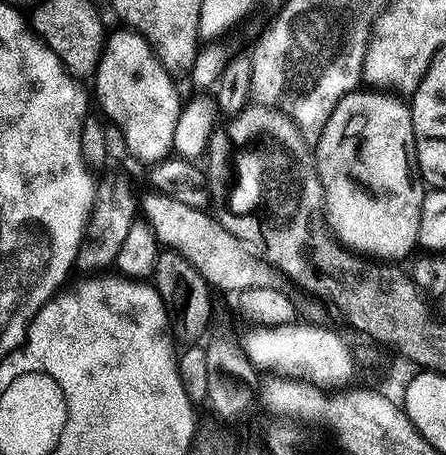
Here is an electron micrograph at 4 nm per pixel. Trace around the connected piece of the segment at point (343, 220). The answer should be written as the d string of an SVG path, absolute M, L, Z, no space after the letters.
M357 89L342 97L330 113L322 133L315 136L314 154L316 156L315 178L324 191L324 217L328 220L328 229L335 235L336 240L347 247L353 253L359 253L364 257L371 257L376 261L400 261L404 259L412 250L417 250L420 242L420 218L422 217L422 201L426 194L426 187L420 184L422 172L416 161L416 138L414 137L414 125L412 124L412 108L403 98L392 93L385 93L375 89Z

